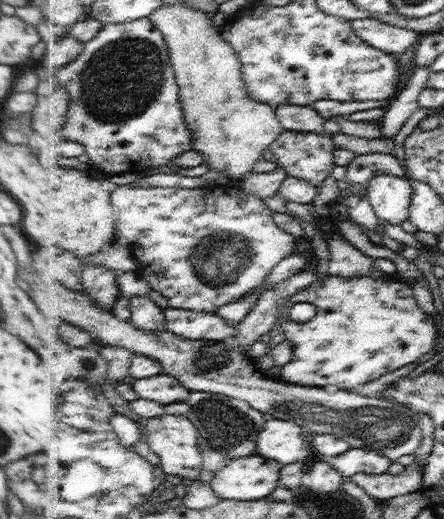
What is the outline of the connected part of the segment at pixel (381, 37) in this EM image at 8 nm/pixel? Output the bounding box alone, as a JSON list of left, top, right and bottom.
[352,18,425,55]

